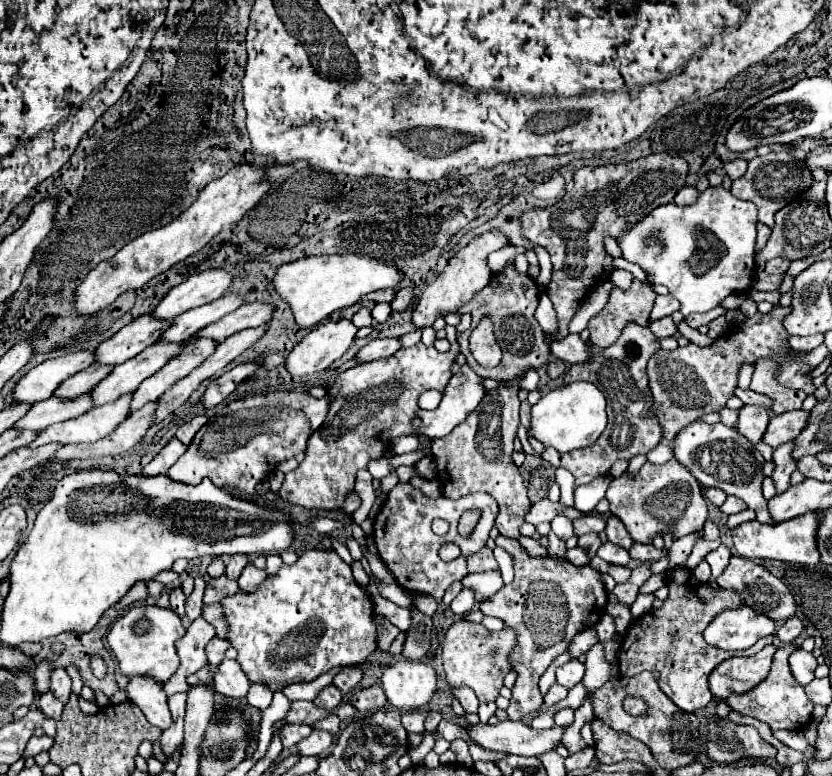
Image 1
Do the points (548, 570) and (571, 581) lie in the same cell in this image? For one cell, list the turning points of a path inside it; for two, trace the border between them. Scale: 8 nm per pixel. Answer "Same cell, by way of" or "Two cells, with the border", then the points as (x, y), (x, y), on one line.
Same cell, by way of (559, 578)

